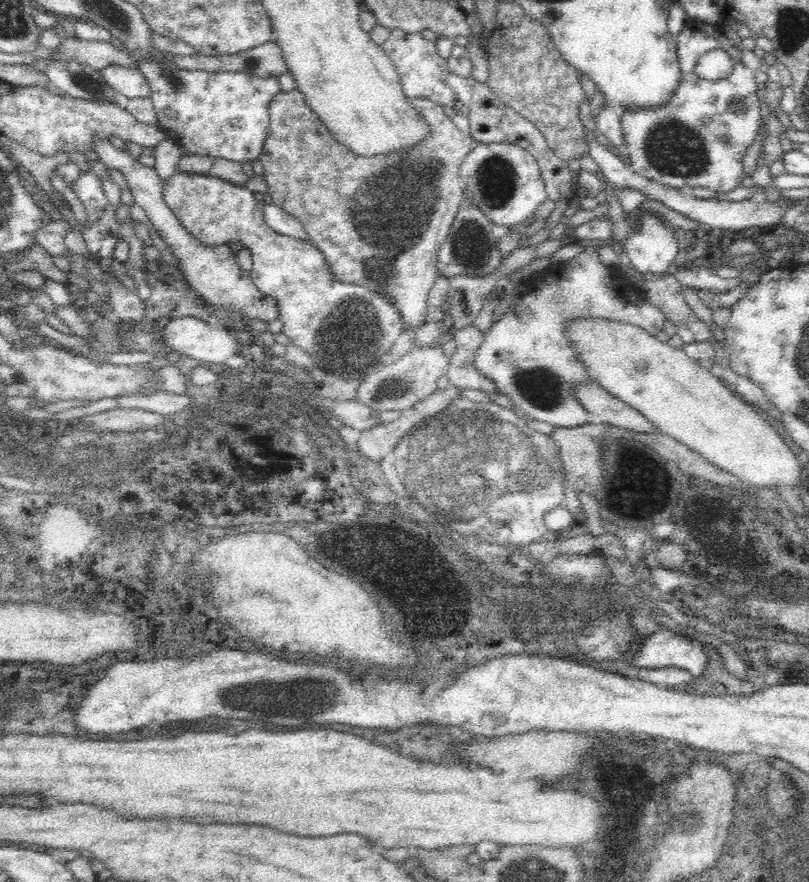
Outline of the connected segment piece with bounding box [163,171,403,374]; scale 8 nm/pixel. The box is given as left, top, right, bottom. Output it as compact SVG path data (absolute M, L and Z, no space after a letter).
M176 171L163 182L163 199L180 224L203 246L218 246L239 240L244 248L250 250L253 262L250 278L261 294L271 297L276 303L279 319L283 322L281 332L290 338L291 346L298 346L300 350L316 356L316 360L320 360L320 364L324 364L324 368L334 374L366 370L383 354L390 354L403 331L400 311L392 299L359 284L337 281L324 255L310 240L284 236L268 228L263 219L263 206L254 199L254 193L246 186L232 186L220 178Z

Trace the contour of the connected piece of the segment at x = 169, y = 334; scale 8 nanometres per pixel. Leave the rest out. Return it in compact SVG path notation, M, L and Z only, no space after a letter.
M190 316L172 317L161 330L161 336L172 352L176 352L181 357L194 358L201 364L222 364L224 360L237 356L240 350L239 342L228 330L230 328L226 325L214 327L208 325L206 321Z

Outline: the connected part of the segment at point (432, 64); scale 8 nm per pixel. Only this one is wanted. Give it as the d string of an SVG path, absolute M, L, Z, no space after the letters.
M392 30L390 38L381 47L392 59L402 83L402 91L411 101L430 99L442 107L453 108L457 96L444 81L449 72L447 59L442 58L434 43L425 40L421 34L407 34L402 30Z

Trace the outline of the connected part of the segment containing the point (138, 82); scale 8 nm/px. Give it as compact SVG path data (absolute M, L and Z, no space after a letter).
M111 64L100 69L99 73L114 91L131 98L150 97L151 88L146 78L137 68Z

